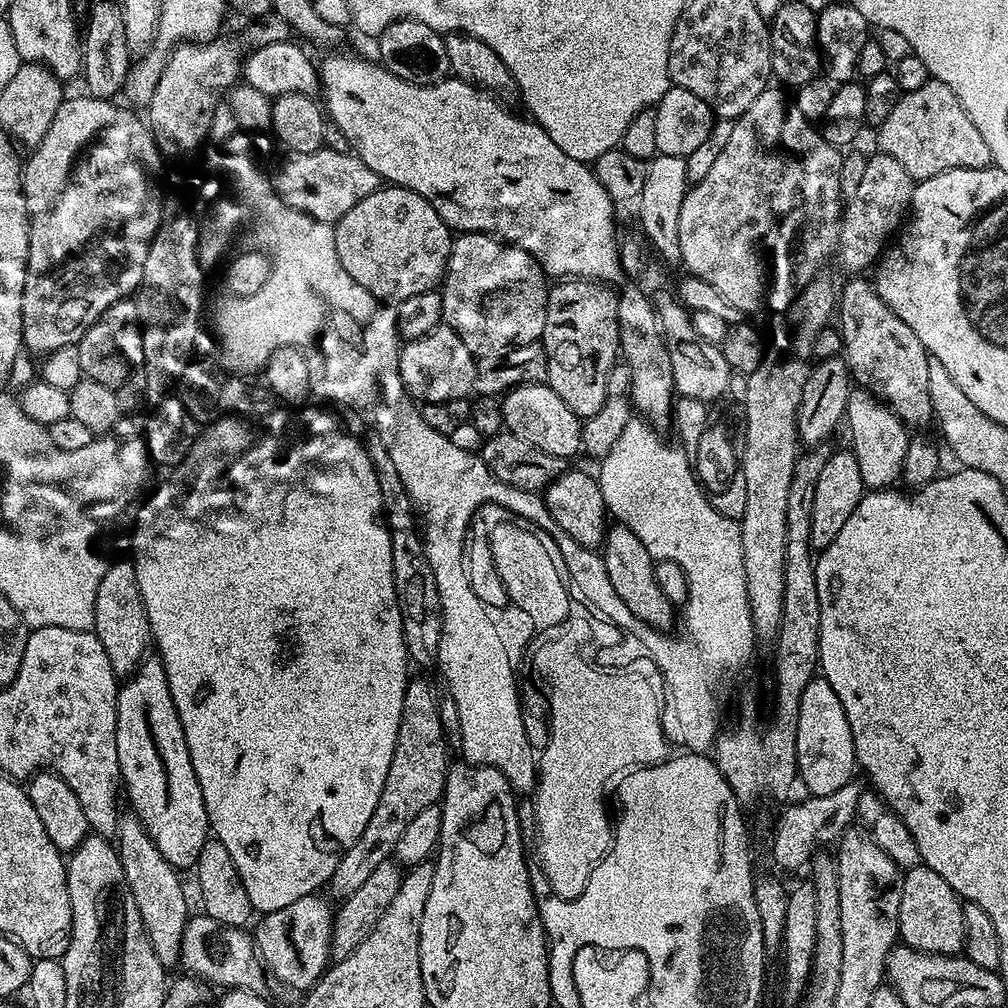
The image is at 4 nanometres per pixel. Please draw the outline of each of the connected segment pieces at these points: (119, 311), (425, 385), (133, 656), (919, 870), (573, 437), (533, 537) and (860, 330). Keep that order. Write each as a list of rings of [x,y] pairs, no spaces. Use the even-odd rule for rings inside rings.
[[[135,299],[114,302],[114,306],[107,308],[97,318],[94,326],[90,326],[90,330],[86,330],[86,334],[80,339],[78,359],[82,361],[82,370],[87,379],[115,389],[126,382],[131,372],[137,371],[143,365],[142,325]]]
[[[447,326],[427,332],[417,340],[407,341],[400,350],[402,382],[413,400],[425,404],[471,397],[476,388],[476,362],[477,357],[466,350],[466,342],[462,342],[462,338]]]
[[[113,559],[102,582],[98,582],[98,598],[94,598],[94,631],[98,642],[102,642],[102,650],[106,650],[106,658],[110,658],[110,670],[114,670],[117,678],[131,676],[149,655],[152,631],[131,559]]]
[[[923,862],[903,873],[899,881],[899,939],[909,948],[939,956],[955,956],[964,951],[964,904],[955,890]]]
[[[547,383],[523,384],[513,388],[503,397],[502,407],[505,429],[522,438],[522,442],[530,442],[530,446],[538,446],[538,450],[546,450],[546,454],[565,458],[572,458],[576,451],[581,451],[584,443],[581,417],[576,416]]]
[[[520,517],[504,519],[508,520],[498,523],[490,532],[490,564],[499,580],[506,582],[512,598],[530,614],[530,618],[534,618],[538,626],[554,624],[571,615],[569,589],[559,565],[551,562],[548,553],[548,549],[555,546],[550,536],[536,524]]]
[[[852,278],[838,292],[838,331],[844,340],[843,359],[855,383],[872,392],[892,413],[912,430],[924,430],[933,423],[930,406],[930,374],[927,350],[918,342],[918,334],[882,302],[871,279]]]

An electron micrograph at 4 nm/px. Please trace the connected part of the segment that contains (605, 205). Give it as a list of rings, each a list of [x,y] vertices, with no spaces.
[[[340,54],[325,55],[328,57],[322,62],[319,61],[318,64],[322,97],[324,96],[322,104],[326,109],[327,119],[336,124],[338,130],[342,130],[342,134],[346,134],[352,152],[362,162],[366,162],[366,166],[370,166],[370,170],[374,170],[374,174],[378,174],[381,181],[392,186],[408,188],[414,194],[426,198],[426,202],[430,202],[430,206],[434,206],[434,210],[438,210],[442,222],[446,222],[453,233],[483,232],[485,236],[495,236],[506,244],[513,244],[515,248],[526,250],[526,254],[530,254],[539,262],[545,277],[613,282],[612,280],[622,276],[620,244],[618,239],[616,240],[617,209],[613,205],[610,194],[606,194],[602,182],[585,161],[570,158],[570,154],[566,154],[566,150],[558,150],[558,146],[554,146],[554,138],[550,138],[550,134],[541,124],[535,123],[523,115],[521,115],[522,117],[515,116],[508,106],[501,103],[491,92],[486,92],[483,88],[476,88],[473,84],[467,84],[465,80],[449,78],[439,80],[437,84],[411,84],[389,72],[379,62],[371,64],[370,61],[363,60],[360,56],[336,55]]]

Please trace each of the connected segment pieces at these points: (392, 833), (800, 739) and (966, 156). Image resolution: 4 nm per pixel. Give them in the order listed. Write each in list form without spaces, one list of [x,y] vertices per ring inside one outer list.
[[[409,679],[408,689],[402,706],[402,722],[398,730],[398,742],[394,746],[394,758],[390,758],[390,774],[386,774],[386,786],[382,786],[382,798],[362,838],[350,846],[350,850],[340,859],[330,881],[330,889],[337,898],[354,894],[384,860],[396,851],[398,838],[402,830],[413,821],[414,816],[424,807],[435,805],[443,797],[444,784],[448,781],[448,744],[444,741],[444,724],[440,721],[440,708],[436,705],[436,696],[424,680]]]
[[[822,674],[813,676],[806,690],[802,690],[796,731],[796,771],[799,783],[804,783],[814,796],[842,790],[842,786],[853,783],[855,776],[852,775],[858,772],[854,738],[850,734],[850,722],[846,722],[846,710],[842,710],[842,702],[838,702],[834,686],[830,686]]]
[[[929,78],[926,86],[921,86],[919,90],[910,90],[903,93],[894,106],[893,112],[886,117],[886,122],[878,125],[876,140],[880,143],[879,151],[885,156],[894,158],[894,162],[899,162],[906,174],[912,176],[913,181],[919,182],[926,178],[934,178],[946,170],[955,168],[986,168],[992,164],[990,146],[986,146],[986,138],[982,138],[982,130],[970,122],[970,114],[958,102],[954,90],[942,82]]]

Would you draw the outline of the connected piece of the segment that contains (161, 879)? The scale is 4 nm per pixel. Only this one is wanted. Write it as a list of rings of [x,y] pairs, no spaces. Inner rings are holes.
[[[135,814],[121,815],[114,847],[122,862],[122,874],[126,874],[126,882],[134,894],[138,914],[142,914],[150,944],[154,946],[154,954],[158,954],[158,962],[166,966],[179,965],[183,932],[190,919],[188,900],[184,897],[183,886],[180,885],[181,873],[172,868],[166,858],[162,858],[150,834],[146,834],[146,826],[142,826]]]

